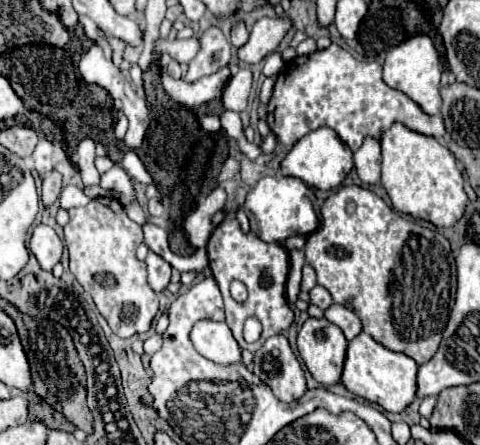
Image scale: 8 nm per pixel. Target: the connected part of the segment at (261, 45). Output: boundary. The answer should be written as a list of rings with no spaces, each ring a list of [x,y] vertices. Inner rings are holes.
[[[275,16],[275,18],[261,18],[255,22],[249,42],[239,48],[237,56],[245,64],[257,64],[261,62],[267,54],[275,52],[279,48],[281,40],[285,34],[291,30],[291,18],[289,16]]]

